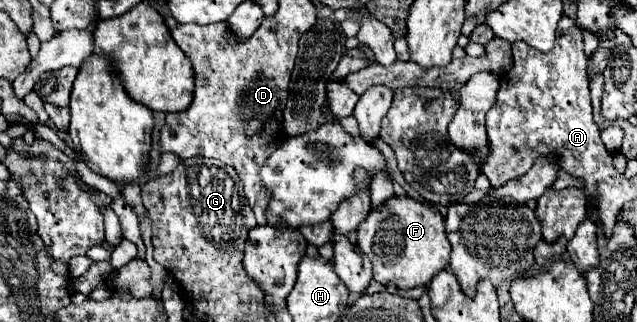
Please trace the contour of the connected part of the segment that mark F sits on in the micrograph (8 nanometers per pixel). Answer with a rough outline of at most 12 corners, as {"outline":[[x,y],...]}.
{"outline":[[392,194],[368,212],[358,248],[374,280],[426,286],[446,270],[442,214]]}

